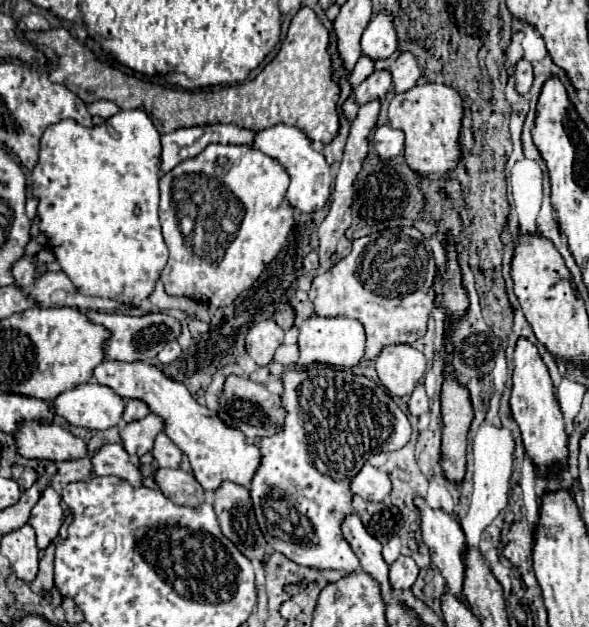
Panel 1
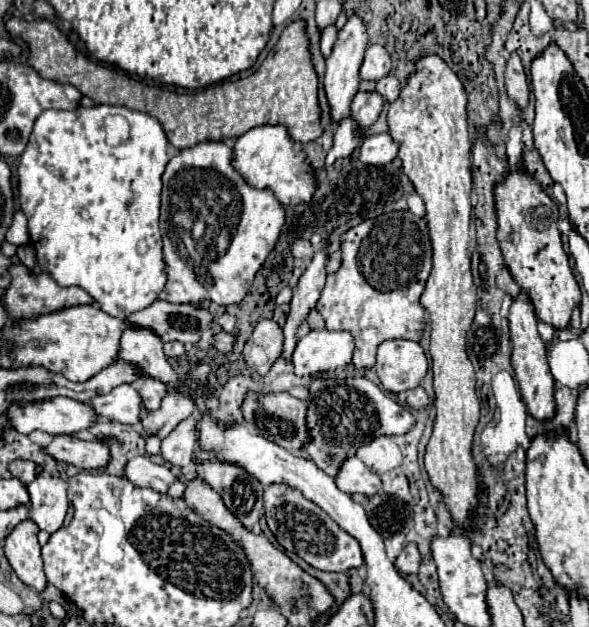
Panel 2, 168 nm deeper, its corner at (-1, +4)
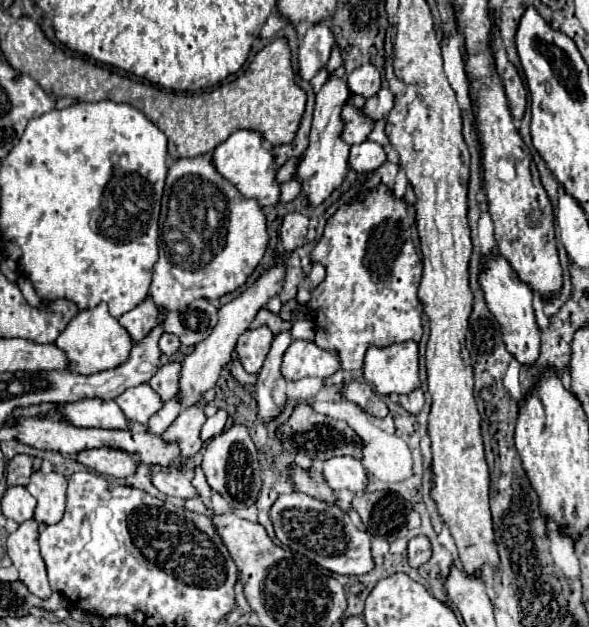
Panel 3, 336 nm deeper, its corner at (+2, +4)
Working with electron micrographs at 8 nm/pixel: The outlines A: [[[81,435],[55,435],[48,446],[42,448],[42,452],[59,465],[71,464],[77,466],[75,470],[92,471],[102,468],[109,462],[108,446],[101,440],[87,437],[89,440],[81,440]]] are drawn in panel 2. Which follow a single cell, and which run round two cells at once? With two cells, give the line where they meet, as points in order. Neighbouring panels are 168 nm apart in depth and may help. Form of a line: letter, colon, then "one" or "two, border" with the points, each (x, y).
A: one

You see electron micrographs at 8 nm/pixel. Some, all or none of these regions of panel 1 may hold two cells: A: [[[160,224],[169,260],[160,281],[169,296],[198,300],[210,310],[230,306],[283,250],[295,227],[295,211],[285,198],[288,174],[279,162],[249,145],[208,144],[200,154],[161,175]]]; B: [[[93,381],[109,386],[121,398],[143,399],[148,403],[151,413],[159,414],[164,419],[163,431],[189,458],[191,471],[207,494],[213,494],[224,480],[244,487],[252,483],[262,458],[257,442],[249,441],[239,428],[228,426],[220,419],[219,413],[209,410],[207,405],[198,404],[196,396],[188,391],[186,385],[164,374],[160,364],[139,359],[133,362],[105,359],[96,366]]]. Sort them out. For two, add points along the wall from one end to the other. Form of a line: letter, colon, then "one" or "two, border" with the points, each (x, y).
A: one
B: one

